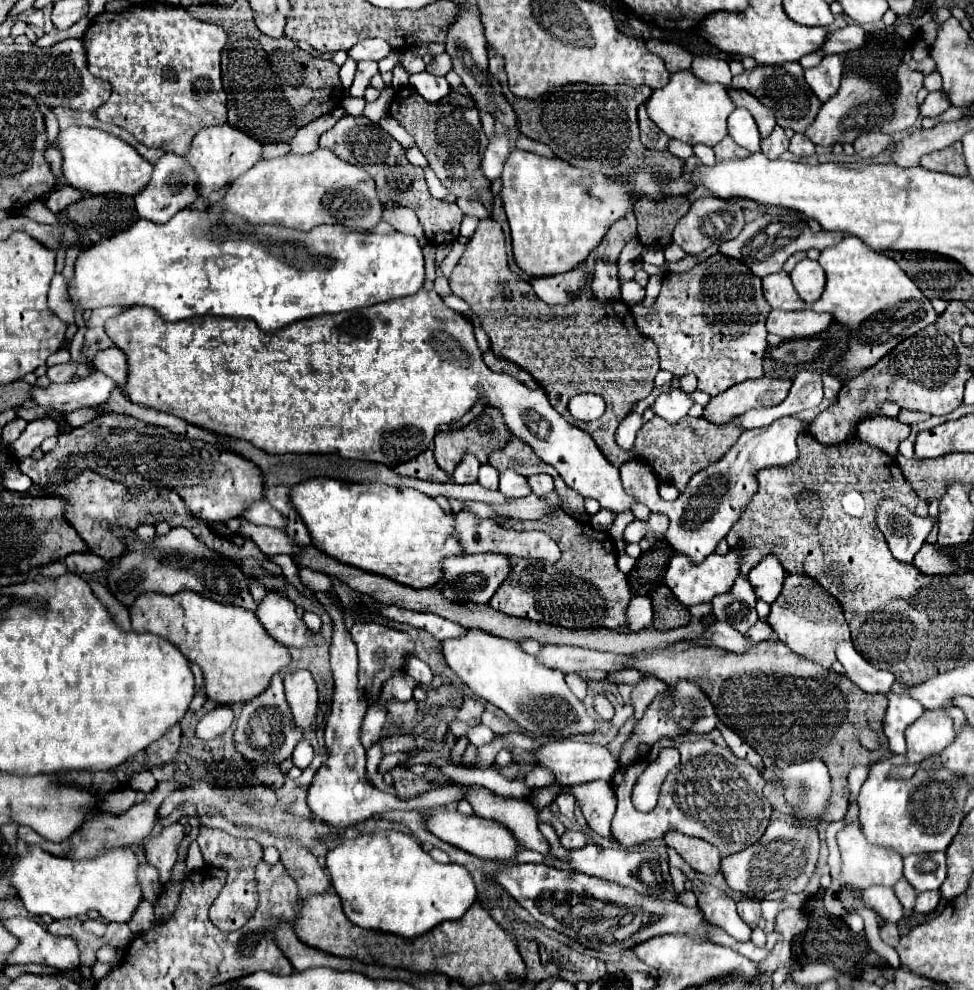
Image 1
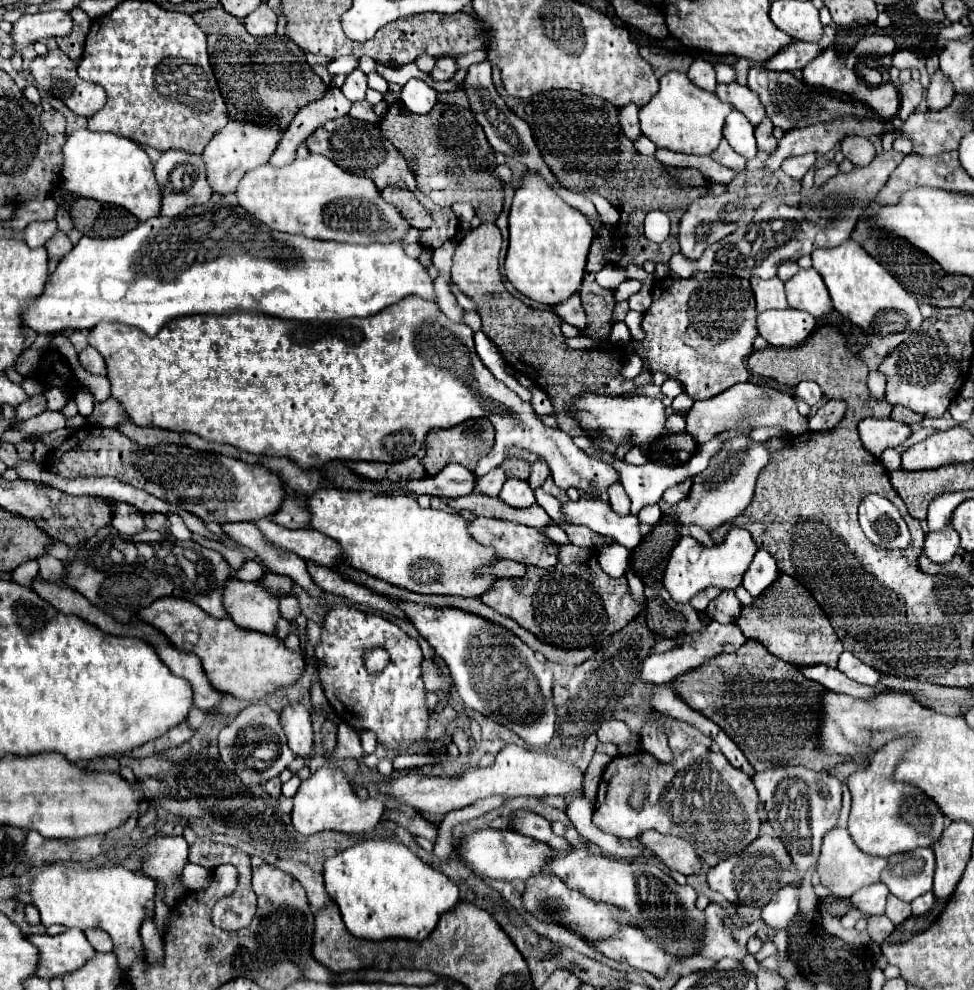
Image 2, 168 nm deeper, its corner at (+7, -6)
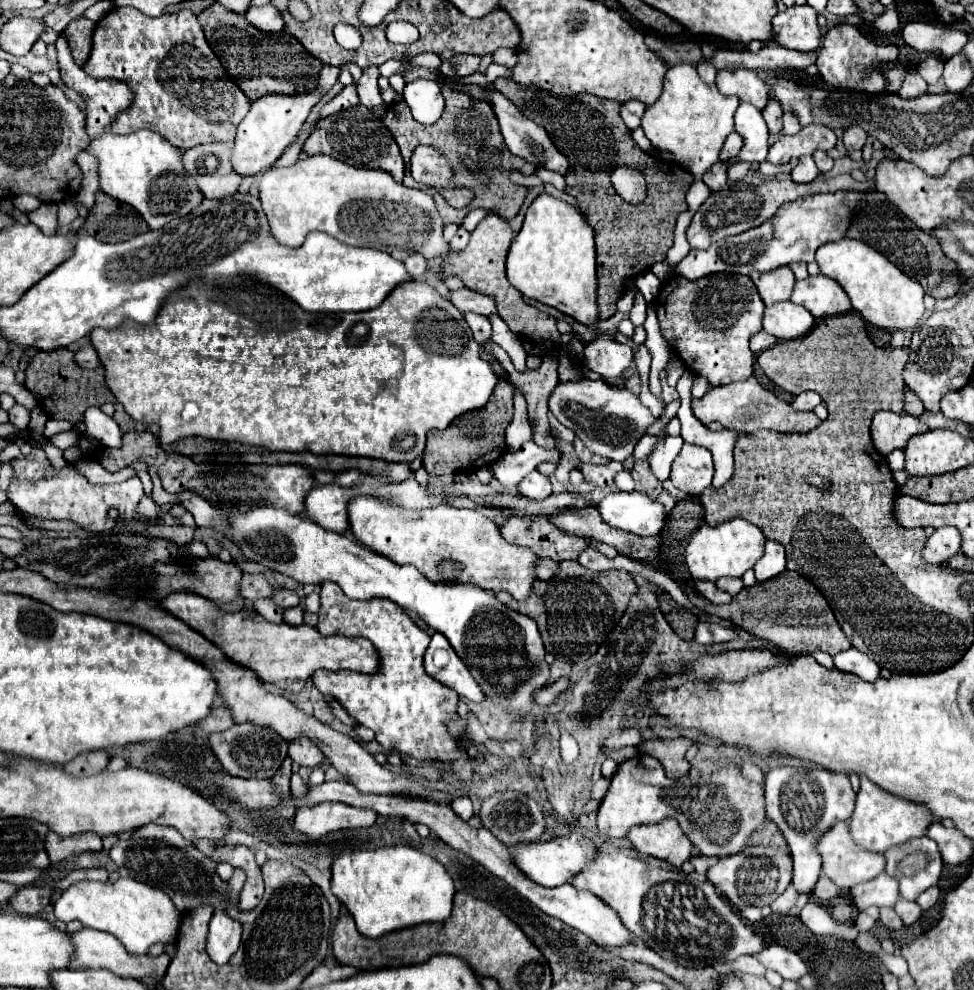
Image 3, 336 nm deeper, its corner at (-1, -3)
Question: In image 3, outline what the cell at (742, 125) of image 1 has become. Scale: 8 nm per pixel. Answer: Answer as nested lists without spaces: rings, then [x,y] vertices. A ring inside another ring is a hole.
[[[742,102],[736,110],[736,132],[742,136],[744,146],[736,156],[738,162],[760,164],[768,154],[768,128],[762,112],[752,104]]]

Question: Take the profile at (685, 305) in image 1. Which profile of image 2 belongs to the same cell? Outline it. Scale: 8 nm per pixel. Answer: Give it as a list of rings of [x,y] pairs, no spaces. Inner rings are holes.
[[[698,273],[690,279],[666,277],[652,287],[652,305],[642,317],[646,339],[632,341],[636,355],[648,359],[650,371],[666,371],[696,399],[710,399],[724,389],[748,381],[746,359],[758,335],[750,283],[722,273]]]

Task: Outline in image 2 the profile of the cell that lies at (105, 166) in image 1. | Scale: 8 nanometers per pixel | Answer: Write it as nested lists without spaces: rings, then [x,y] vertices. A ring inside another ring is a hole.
[[[80,129],[68,135],[64,145],[62,185],[72,195],[124,207],[140,221],[160,215],[162,189],[154,177],[154,165],[150,157],[136,141],[114,133],[94,133],[90,129]]]

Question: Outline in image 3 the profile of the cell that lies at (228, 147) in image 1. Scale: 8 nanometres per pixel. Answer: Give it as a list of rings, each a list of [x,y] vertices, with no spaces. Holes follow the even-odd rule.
[[[324,66],[320,72],[320,86],[316,88],[316,92],[302,94],[302,96],[268,94],[268,96],[260,98],[256,104],[252,104],[246,118],[238,124],[238,132],[234,138],[234,148],[232,148],[234,172],[238,176],[246,178],[246,176],[258,176],[260,172],[274,166],[274,162],[280,158],[280,154],[292,144],[292,140],[300,132],[312,106],[320,100],[320,90],[326,92],[328,88],[332,88],[332,84],[338,80],[338,76],[340,76],[338,66]]]

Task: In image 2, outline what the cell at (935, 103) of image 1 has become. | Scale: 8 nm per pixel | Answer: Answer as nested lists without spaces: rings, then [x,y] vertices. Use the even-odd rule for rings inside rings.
[[[940,69],[930,77],[930,87],[928,87],[928,109],[944,109],[950,105],[952,97],[954,97],[954,89],[952,83],[948,81],[948,77],[944,77],[944,73],[940,73]]]

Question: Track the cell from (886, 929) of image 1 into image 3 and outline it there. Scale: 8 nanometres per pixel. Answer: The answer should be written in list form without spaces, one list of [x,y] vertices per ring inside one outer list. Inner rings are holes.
[[[882,908],[880,910],[880,924],[888,930],[900,930],[902,928],[902,920],[896,916],[894,910],[890,908]]]

